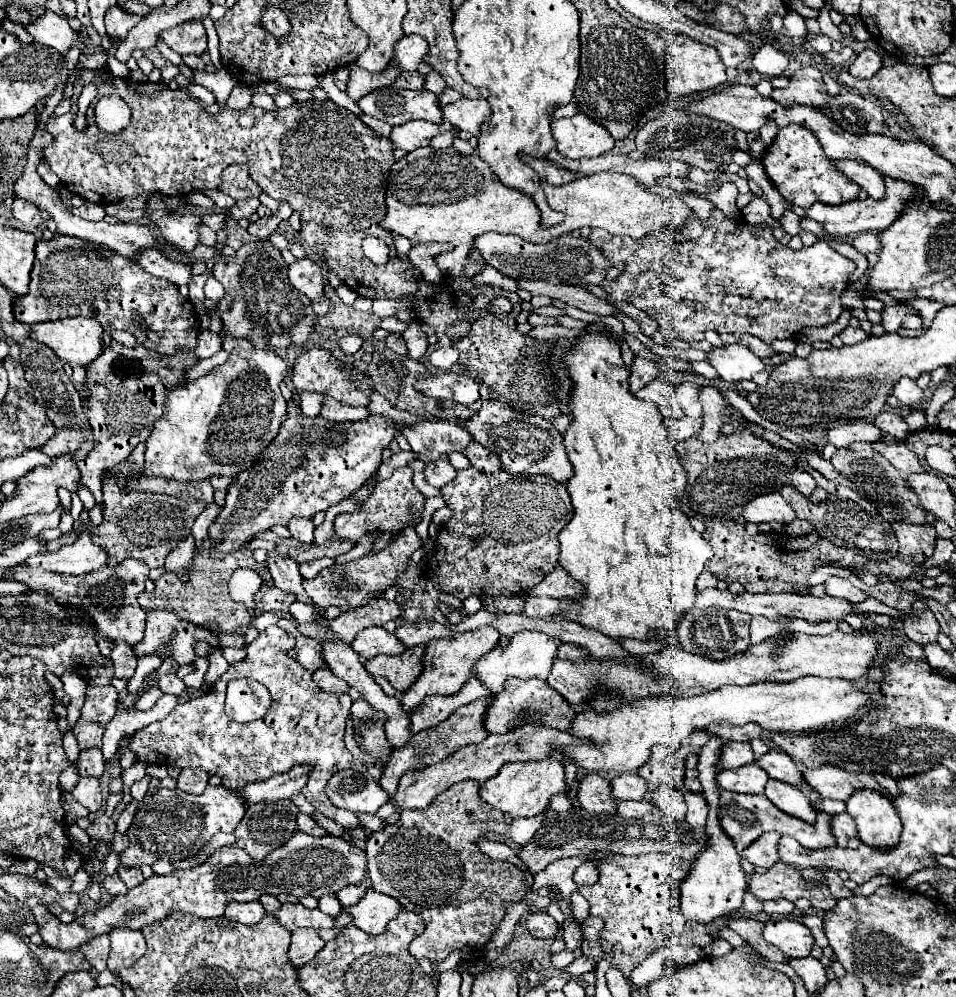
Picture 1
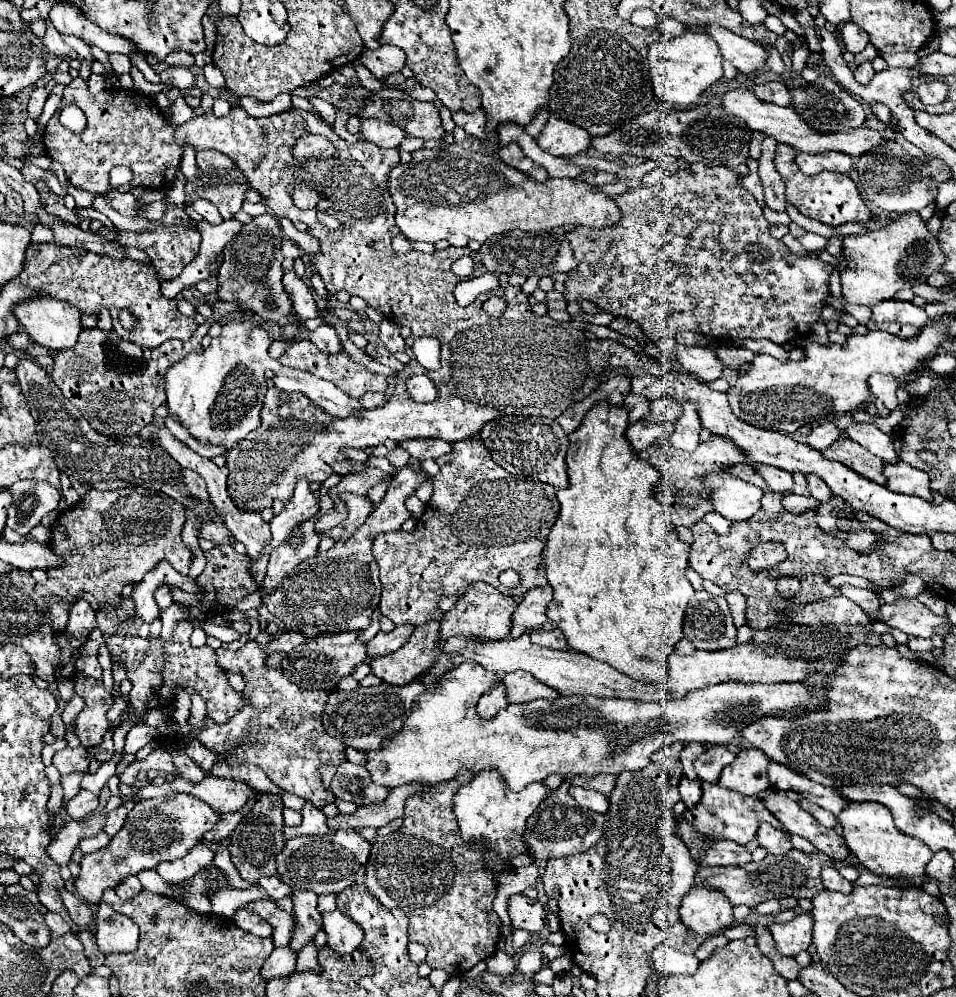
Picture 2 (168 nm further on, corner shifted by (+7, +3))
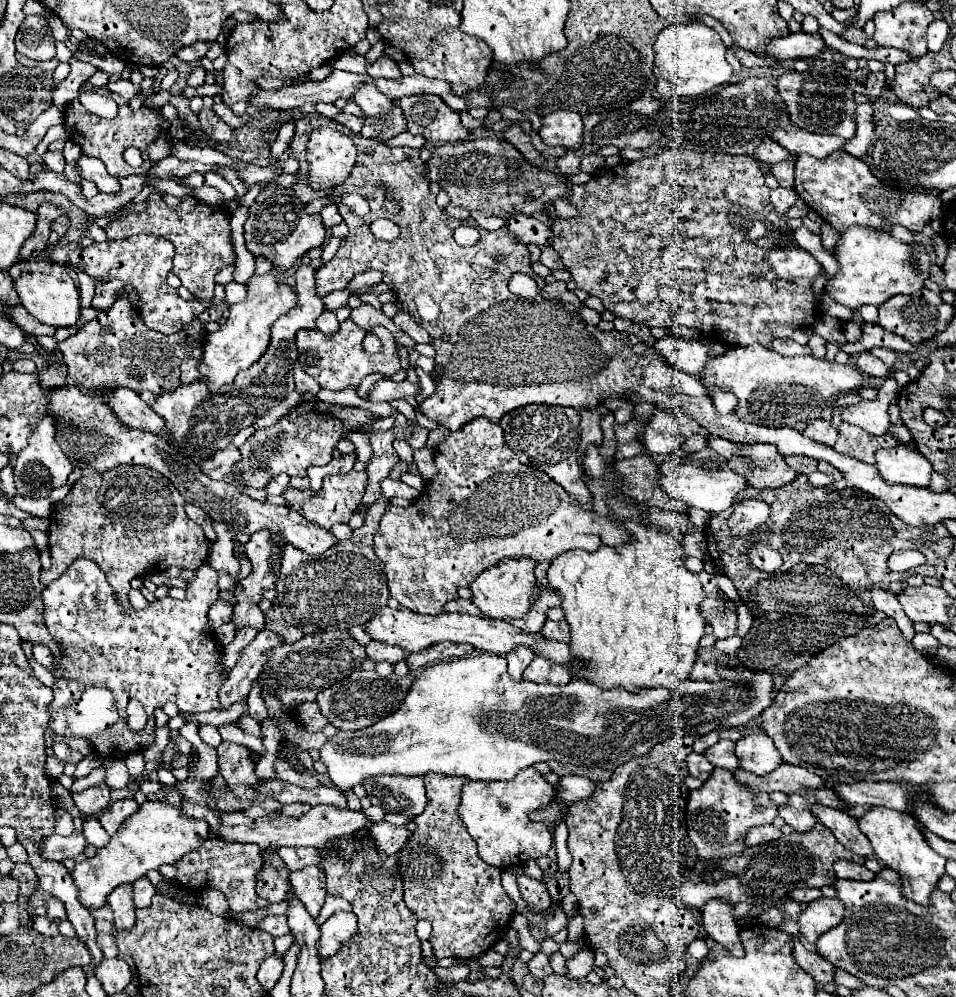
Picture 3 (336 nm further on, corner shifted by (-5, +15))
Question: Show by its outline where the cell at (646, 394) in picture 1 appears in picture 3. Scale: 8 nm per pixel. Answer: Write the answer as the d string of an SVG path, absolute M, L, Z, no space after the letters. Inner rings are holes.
M604 400L602 404L614 414L618 424L626 424L632 418L634 406L630 402L626 402L626 400Z

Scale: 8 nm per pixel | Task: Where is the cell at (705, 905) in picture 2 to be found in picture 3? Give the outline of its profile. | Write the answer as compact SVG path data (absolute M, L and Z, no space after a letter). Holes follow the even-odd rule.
M710 900L702 908L702 924L708 936L722 944L732 956L744 956L744 948L738 938L738 924L732 918L732 906L724 904L722 900Z

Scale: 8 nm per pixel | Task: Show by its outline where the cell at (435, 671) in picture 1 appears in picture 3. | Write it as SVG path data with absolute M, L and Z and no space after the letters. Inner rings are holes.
M522 556L522 558L506 558L500 560L496 566L484 570L478 574L478 578L470 584L470 590L474 594L472 602L482 610L482 614L502 620L502 618L518 618L528 612L532 606L532 600L536 596L536 578L534 578L534 566L536 562Z

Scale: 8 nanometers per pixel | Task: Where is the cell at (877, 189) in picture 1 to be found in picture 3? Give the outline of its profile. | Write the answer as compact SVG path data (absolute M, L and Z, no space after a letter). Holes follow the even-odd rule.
M788 124L786 128L776 128L770 132L770 138L784 146L790 154L810 154L816 158L826 158L834 150L842 150L844 140L840 136L830 136L830 134L812 134L804 132L802 128L796 128L794 124Z

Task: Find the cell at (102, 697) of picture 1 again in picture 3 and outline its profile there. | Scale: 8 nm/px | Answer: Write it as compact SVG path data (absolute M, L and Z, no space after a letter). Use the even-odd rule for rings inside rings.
M78 558L72 562L66 572L50 582L42 592L44 602L44 622L60 646L60 656L54 658L54 672L56 678L52 692L54 698L48 704L50 722L48 730L62 738L84 738L92 742L96 752L108 760L124 760L132 752L144 752L155 741L154 708L164 706L166 702L174 702L180 712L208 712L220 710L218 704L218 690L220 684L228 678L220 674L220 660L222 652L218 650L217 642L208 628L208 608L218 598L218 574L206 562L194 572L194 578L188 582L186 598L174 600L170 596L150 602L144 610L130 610L128 614L122 612L122 604L118 596L112 592L112 586L106 582L104 572L94 560ZM130 698L138 698L148 714L148 724L144 730L134 732L126 730L126 704Z

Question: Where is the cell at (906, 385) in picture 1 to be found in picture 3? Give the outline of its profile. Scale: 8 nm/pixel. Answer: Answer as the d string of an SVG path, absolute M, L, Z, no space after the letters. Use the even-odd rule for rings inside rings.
M860 352L858 356L854 356L854 366L860 372L864 372L864 376L874 376L874 378L888 378L890 376L890 370L886 368L886 364L870 352Z

